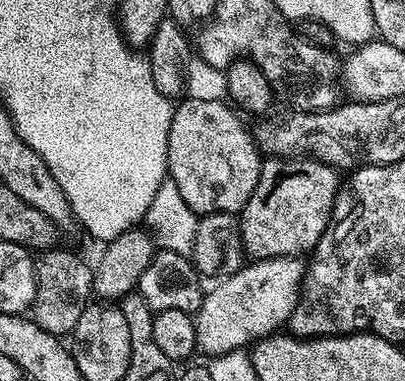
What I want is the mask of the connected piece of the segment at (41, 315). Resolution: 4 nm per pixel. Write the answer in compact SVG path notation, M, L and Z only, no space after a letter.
M63 246L45 249L34 261L36 274L36 294L32 305L32 319L48 334L59 338L73 333L80 314L84 314L86 305L91 303L94 290L94 274L91 265L85 264L74 252Z

